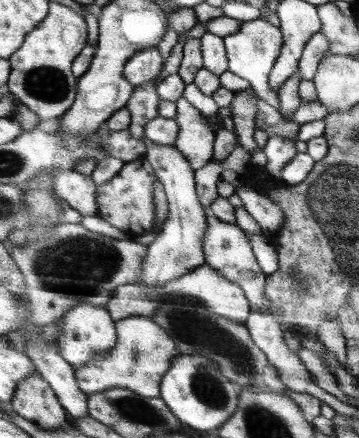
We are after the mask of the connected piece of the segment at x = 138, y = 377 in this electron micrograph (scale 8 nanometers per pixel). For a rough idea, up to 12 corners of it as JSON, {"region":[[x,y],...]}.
{"region":[[147,316],[114,322],[115,347],[75,368],[86,397],[120,387],[159,398],[179,355]]}

